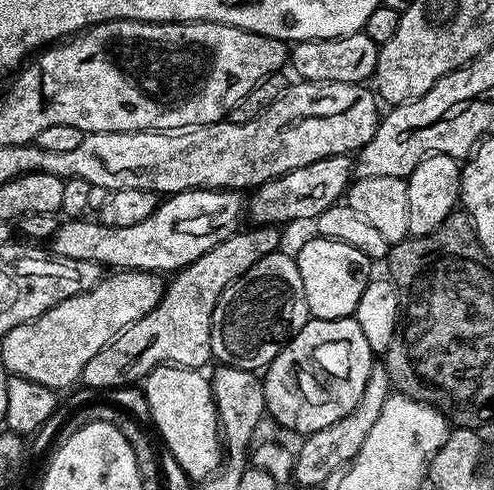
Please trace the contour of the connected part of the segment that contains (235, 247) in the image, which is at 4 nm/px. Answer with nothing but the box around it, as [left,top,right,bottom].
[80,226,281,392]

